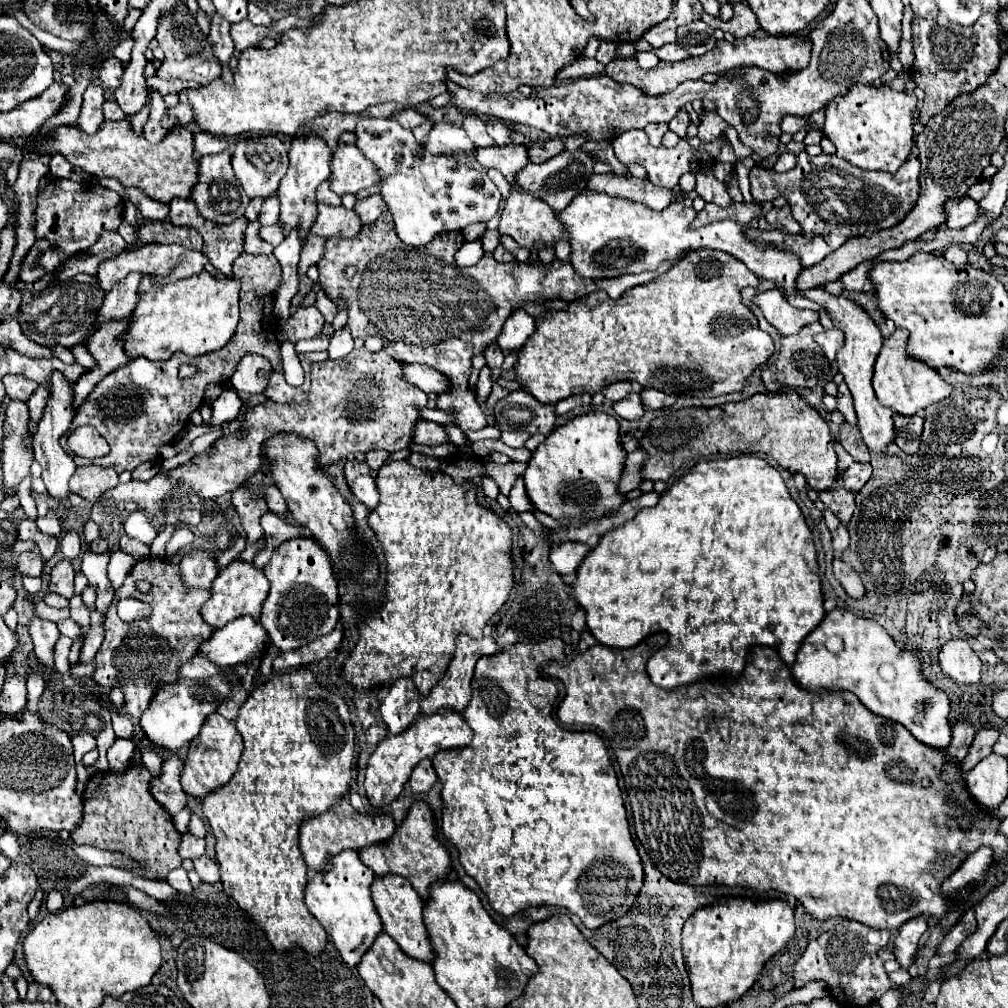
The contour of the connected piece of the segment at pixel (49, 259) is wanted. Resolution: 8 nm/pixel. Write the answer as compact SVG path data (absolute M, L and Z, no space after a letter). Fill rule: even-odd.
M52 180L38 194L36 208L36 244L24 258L24 268L20 280L34 284L46 274L54 272L64 260L74 256L80 250L90 248L102 232L116 232L124 220L124 202L122 198L108 188L92 182L72 182L72 180Z

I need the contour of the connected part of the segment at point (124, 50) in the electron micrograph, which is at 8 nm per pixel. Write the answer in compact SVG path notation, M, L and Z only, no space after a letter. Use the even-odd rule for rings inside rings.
M124 38L124 40L118 44L118 48L114 50L114 56L116 56L122 64L128 64L128 60L130 60L130 50L132 50L132 38Z

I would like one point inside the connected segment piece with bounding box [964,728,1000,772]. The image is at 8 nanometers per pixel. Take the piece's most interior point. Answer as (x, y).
(984, 741)

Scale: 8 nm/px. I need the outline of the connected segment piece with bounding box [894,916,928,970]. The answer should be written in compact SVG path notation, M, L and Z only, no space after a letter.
M926 916L908 920L908 924L904 924L904 928L900 928L898 938L894 940L894 954L904 970L908 970L908 966L914 964L914 958L918 952L918 940L926 930L926 920L928 920Z

